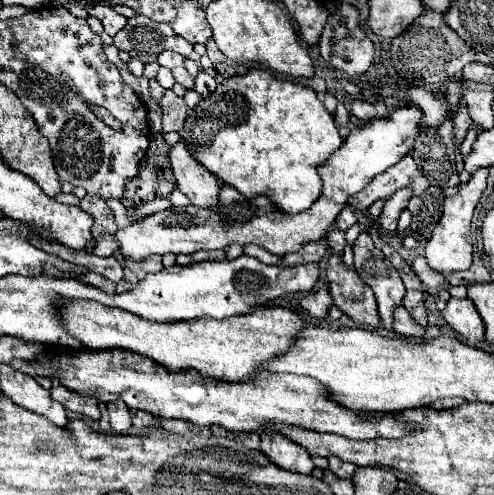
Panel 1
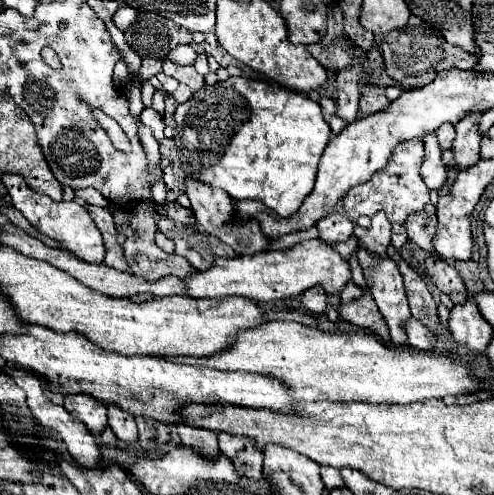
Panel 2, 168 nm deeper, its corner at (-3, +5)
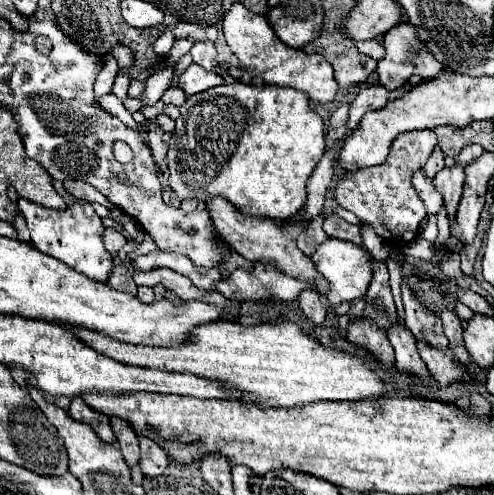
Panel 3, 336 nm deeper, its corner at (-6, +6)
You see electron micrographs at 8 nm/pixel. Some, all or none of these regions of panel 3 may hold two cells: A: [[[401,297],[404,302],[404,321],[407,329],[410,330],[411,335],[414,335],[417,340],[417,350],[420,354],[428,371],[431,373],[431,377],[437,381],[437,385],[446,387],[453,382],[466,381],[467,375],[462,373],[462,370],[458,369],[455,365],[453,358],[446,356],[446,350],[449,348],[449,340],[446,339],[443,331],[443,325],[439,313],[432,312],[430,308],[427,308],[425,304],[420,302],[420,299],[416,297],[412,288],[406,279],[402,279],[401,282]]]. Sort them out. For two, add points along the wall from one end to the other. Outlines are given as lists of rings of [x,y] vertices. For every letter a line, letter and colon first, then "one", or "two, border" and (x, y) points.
A: two, border (417, 341), (423, 339), (432, 346), (443, 350)

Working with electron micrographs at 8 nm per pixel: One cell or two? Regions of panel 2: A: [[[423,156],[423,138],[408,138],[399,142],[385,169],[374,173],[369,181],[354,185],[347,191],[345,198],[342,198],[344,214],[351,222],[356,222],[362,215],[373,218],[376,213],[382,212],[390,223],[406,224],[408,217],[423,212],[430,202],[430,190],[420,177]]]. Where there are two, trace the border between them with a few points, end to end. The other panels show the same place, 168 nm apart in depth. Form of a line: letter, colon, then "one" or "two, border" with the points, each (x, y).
A: one

